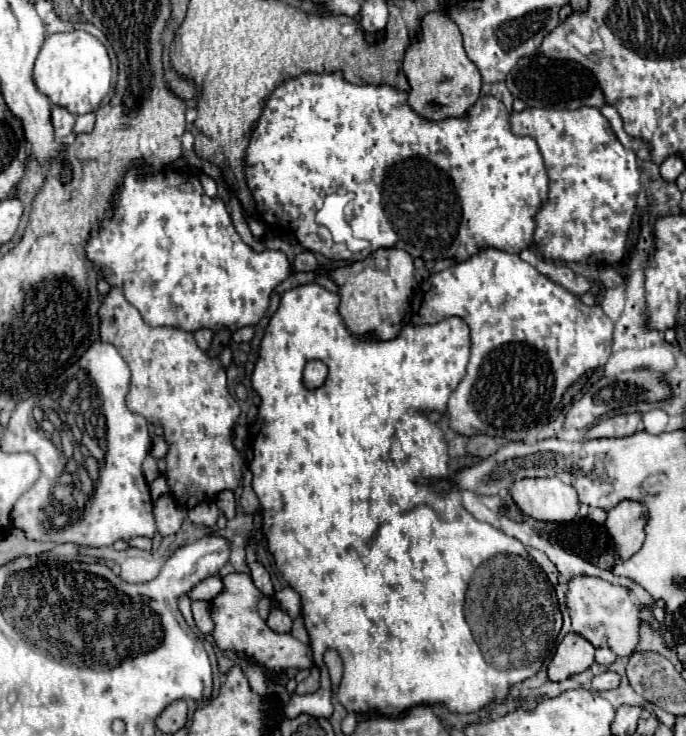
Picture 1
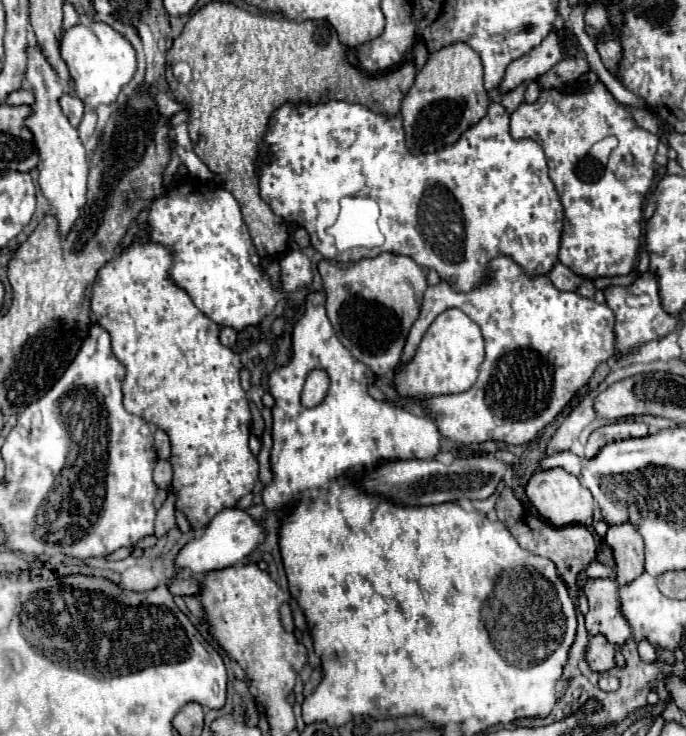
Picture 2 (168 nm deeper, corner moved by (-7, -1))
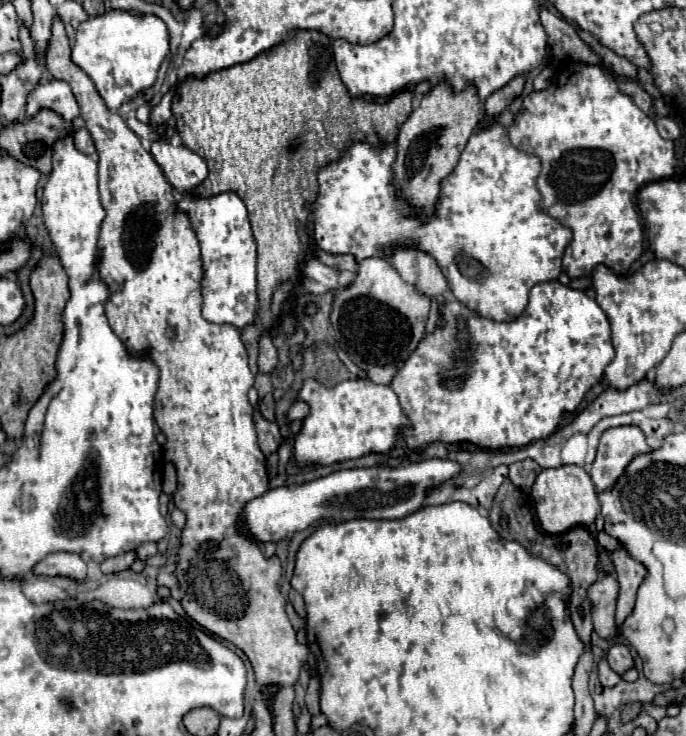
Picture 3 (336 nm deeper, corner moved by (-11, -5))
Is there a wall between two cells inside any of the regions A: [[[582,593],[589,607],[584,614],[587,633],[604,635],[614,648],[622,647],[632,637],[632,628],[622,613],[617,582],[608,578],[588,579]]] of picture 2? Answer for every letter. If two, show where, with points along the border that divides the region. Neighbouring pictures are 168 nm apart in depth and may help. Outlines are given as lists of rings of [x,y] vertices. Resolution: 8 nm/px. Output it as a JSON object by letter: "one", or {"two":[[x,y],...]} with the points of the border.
{"A":"one"}

